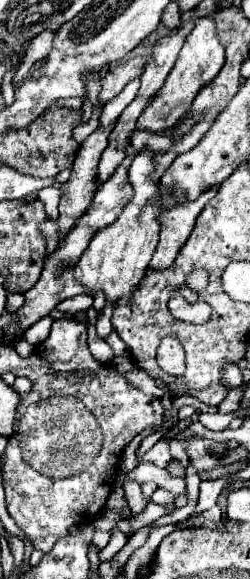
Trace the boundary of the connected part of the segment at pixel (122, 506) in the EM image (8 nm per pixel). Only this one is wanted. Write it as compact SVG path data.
M122 487L115 488L106 502L106 508L120 512L120 519L130 519L132 517L131 510L124 498L124 490Z

